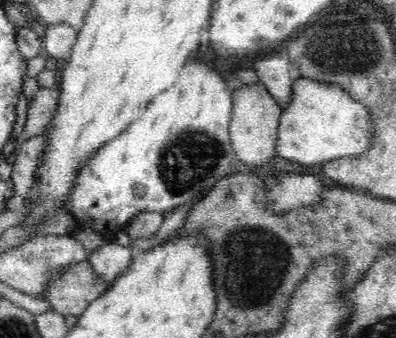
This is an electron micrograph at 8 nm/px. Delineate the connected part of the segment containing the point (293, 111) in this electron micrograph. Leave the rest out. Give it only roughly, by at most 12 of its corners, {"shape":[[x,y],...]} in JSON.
{"shape":[[299,78],[274,156],[312,166],[364,151],[369,113]]}

